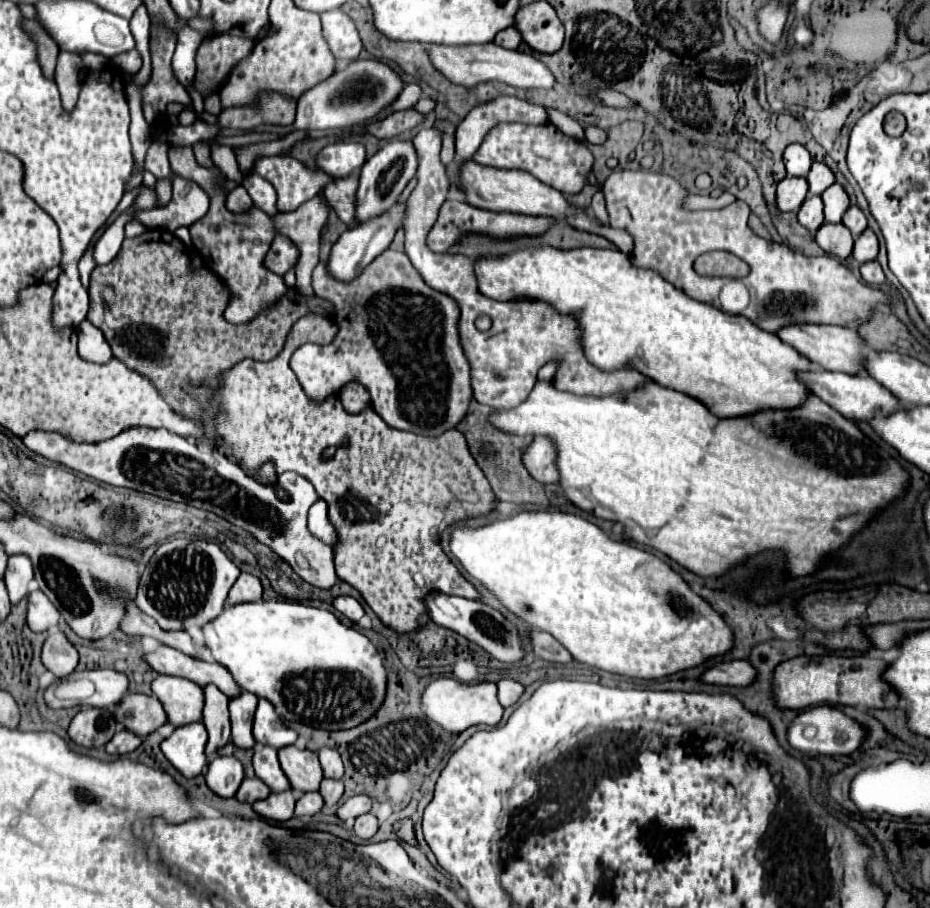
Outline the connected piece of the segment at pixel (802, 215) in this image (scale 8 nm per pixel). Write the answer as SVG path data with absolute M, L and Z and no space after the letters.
M807 197L797 213L799 223L809 231L815 233L823 225L823 203L821 197Z

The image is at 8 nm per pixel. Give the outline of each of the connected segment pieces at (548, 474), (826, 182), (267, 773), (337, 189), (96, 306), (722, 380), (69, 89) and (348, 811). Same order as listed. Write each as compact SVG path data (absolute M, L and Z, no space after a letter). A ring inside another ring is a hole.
M533 439L531 447L523 455L523 463L527 471L541 483L557 483L557 469L555 469L555 447L549 439Z
M813 163L807 175L807 183L809 183L809 195L821 195L829 185L835 183L835 177L825 163Z
M255 745L255 755L253 755L253 767L255 767L255 775L265 781L271 791L285 791L289 789L289 779L285 777L285 773L279 767L277 761L277 749L269 747L269 745Z
M351 173L345 179L335 179L325 187L325 197L339 219L347 225L355 221L355 195L357 195L357 173Z
M157 229L135 239L125 239L111 263L93 269L89 299L87 319L103 331L113 355L129 369L149 377L175 411L191 417L199 417L199 407L181 391L187 377L193 383L201 383L211 381L217 373L247 357L269 361L281 351L289 329L301 315L321 313L327 317L333 311L327 301L319 297L307 299L295 289L289 289L271 311L265 311L255 321L231 325L223 319L229 303L227 287L205 267L189 271L189 253L181 239ZM109 313L111 327L105 321Z
M539 245L539 247L527 247L527 249L521 249L521 251L511 251L507 255L481 255L475 263L473 263L473 271L475 271L475 277L477 277L477 285L479 285L479 291L485 295L485 297L491 297L495 301L511 301L515 297L525 297L525 299L535 299L535 301L543 301L543 303L549 303L555 311L563 313L563 315L571 315L579 329L581 329L581 351L585 353L585 357L589 359L589 363L593 363L597 369L601 371L619 371L619 369L635 369L639 371L641 375L653 379L655 383L663 385L663 387L673 387L677 391L683 391L687 395L693 395L697 399L701 399L709 411L713 411L715 415L719 417L737 417L737 415L749 415L749 413L755 413L759 409L769 409L769 407L797 407L801 403L801 399L805 399L805 385L799 383L797 379L797 371L807 371L811 369L811 363L809 359L805 359L803 355L799 355L793 347L789 347L787 343L783 343L777 335L773 333L767 333L763 329L759 329L755 323L751 323L749 319L745 319L743 315L729 315L713 305L707 305L707 303L701 303L701 301L695 301L691 299L689 295L685 295L681 289L673 287L671 283L667 283L657 271L653 269L643 269L643 267L637 267L631 263L629 255L627 253L621 253L621 251L609 251L609 249L591 249L591 247L583 247L583 249L569 249L569 251L561 251L557 247L549 247L549 245Z
M61 51L57 59L57 69L55 69L55 83L59 87L63 107L71 107L71 109L75 105L75 59L81 59L81 57L75 53Z
M353 795L353 797L349 797L343 805L339 805L339 809L337 809L337 817L341 819L341 821L347 821L347 819L355 819L355 817L359 817L359 815L363 815L363 813L369 813L371 811L371 797L367 797L367 795Z

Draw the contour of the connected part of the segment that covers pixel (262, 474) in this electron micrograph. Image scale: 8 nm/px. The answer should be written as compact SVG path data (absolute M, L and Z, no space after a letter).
M267 463L265 467L261 467L261 471L259 471L259 475L255 477L259 483L267 483L267 485L273 485L275 481L277 481L277 477L275 477L275 469L273 469L273 465L271 463Z

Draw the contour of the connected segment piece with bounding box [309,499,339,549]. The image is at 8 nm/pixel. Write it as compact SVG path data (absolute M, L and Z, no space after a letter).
M317 499L311 509L309 509L309 531L325 541L325 545L337 549L337 543L339 543L339 535L335 531L335 527L331 525L329 517L327 517L327 503L323 499Z

